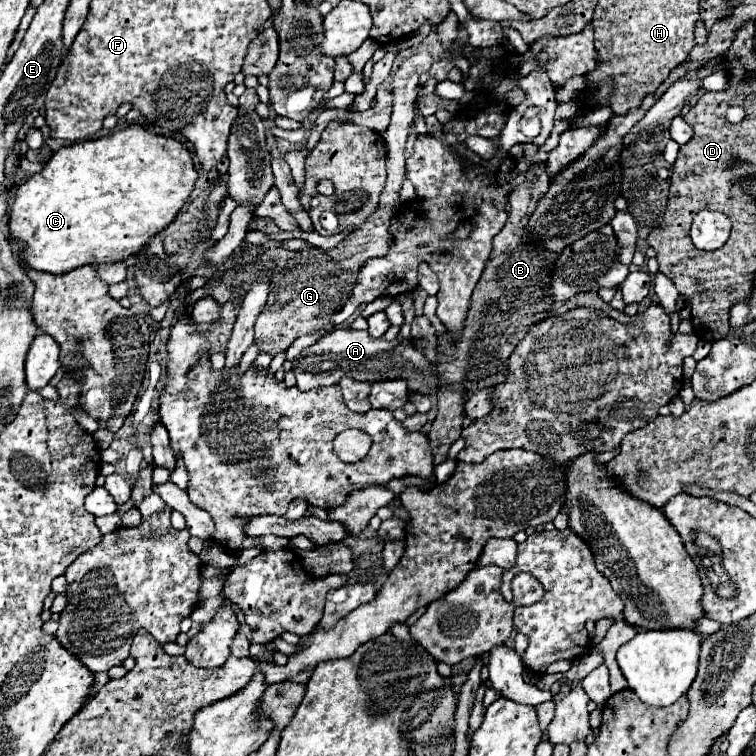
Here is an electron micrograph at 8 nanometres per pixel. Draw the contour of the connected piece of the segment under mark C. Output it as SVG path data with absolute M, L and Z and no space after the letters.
M138 124L126 126L98 140L84 140L60 148L42 168L16 186L10 202L10 242L24 246L26 268L64 274L92 264L112 264L136 254L156 232L164 230L190 196L198 174L184 144L174 138L156 136Z

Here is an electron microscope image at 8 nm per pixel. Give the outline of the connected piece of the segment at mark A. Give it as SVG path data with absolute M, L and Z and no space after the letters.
M408 322L402 324L398 338L392 342L386 342L384 338L372 338L366 330L336 328L330 334L324 334L316 344L302 350L296 360L292 360L292 372L298 380L296 386L300 390L312 390L318 386L338 384L340 378L344 378L344 376L354 378L354 380L364 380L364 382L404 378L410 382L412 392L426 394L430 362L426 360L426 356L418 348L400 346L402 338L412 338Z

